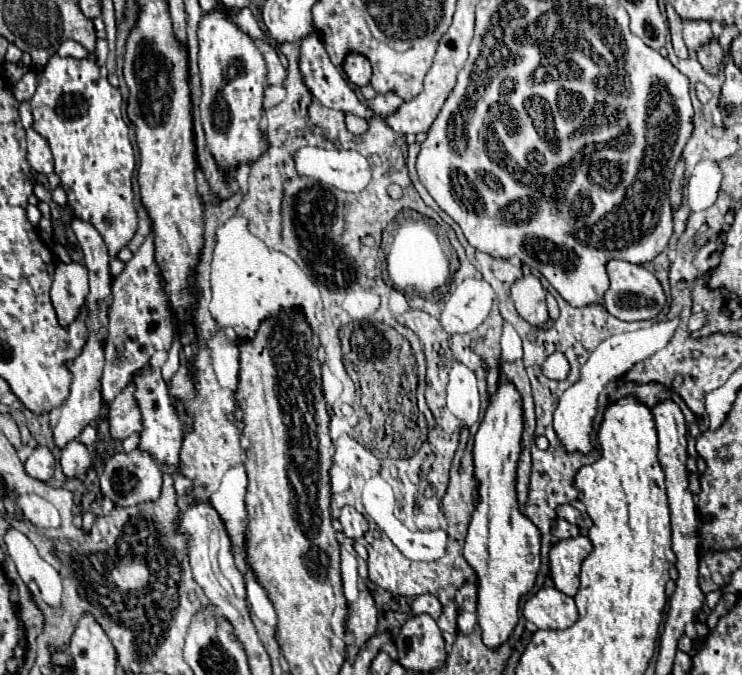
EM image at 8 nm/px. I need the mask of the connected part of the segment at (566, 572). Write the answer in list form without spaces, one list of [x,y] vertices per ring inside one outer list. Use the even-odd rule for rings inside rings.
[[[583,535],[557,541],[551,547],[549,575],[555,583],[555,589],[571,597],[577,593],[577,587],[579,587],[577,575],[579,575],[585,555],[589,555],[589,539]]]

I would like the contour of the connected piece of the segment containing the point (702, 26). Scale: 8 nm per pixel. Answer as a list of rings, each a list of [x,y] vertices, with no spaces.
[[[683,19],[683,39],[689,47],[689,53],[695,53],[697,47],[701,47],[701,43],[709,43],[709,39],[713,37],[711,33],[711,25],[703,19]]]

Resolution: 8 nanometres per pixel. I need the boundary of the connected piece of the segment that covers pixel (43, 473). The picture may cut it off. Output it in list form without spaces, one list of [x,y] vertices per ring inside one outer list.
[[[37,447],[33,455],[25,461],[25,471],[29,477],[39,481],[49,481],[53,477],[55,459],[47,447]]]

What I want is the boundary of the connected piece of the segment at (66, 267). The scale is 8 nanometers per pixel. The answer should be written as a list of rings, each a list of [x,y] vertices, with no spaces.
[[[59,263],[53,277],[51,301],[63,327],[77,317],[77,311],[85,305],[87,293],[87,267],[81,263]]]

